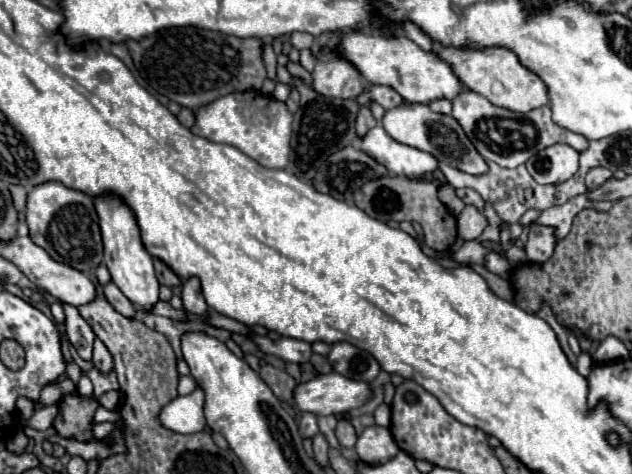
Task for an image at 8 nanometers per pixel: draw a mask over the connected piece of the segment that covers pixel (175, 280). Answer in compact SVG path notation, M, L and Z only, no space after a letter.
M154 259L154 267L156 267L156 277L162 285L168 285L168 287L174 287L174 285L180 285L182 279L160 259Z

